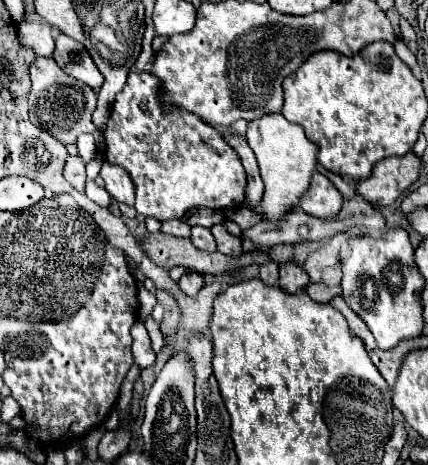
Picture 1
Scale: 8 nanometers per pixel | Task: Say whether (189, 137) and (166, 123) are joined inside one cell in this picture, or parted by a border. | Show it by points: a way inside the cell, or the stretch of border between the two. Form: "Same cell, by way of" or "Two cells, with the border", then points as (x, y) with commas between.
Same cell, by way of (185, 130)

